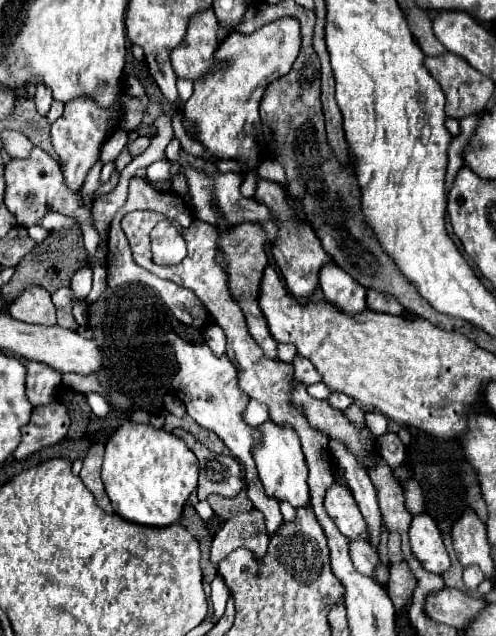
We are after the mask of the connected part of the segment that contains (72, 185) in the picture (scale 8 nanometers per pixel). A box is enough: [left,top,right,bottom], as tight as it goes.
[51,95,125,191]

